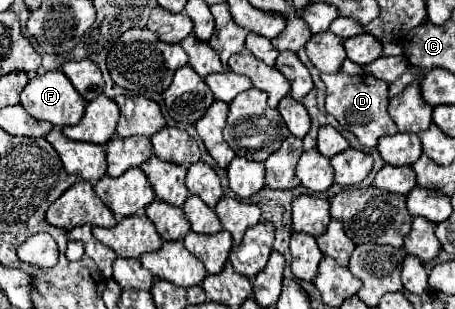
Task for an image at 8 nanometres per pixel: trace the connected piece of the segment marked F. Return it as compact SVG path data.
M53 70L53 72L45 72L39 76L33 76L29 80L29 86L23 90L21 94L21 106L37 120L47 120L57 128L69 126L69 124L77 124L83 118L85 112L85 100L79 98L79 92L71 86L69 78L65 78L65 74L61 70Z

